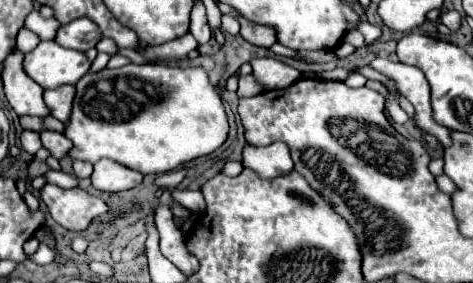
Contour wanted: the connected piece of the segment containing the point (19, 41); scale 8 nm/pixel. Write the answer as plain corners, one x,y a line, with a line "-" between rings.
22,28
22,30
18,32
18,38
16,38
16,50
20,50
20,52
30,52
32,48
38,46
38,42
40,42
40,38
38,38
34,32
30,32
28,28

